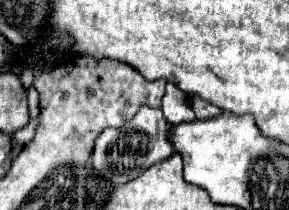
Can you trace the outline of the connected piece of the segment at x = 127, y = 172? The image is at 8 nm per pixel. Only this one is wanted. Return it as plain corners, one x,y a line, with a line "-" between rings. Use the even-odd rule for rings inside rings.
141,106
123,128
105,128
101,132
93,150
93,170
111,180
115,186
137,178
143,170
173,154
173,144
169,144
169,128
171,124
163,116
161,108

